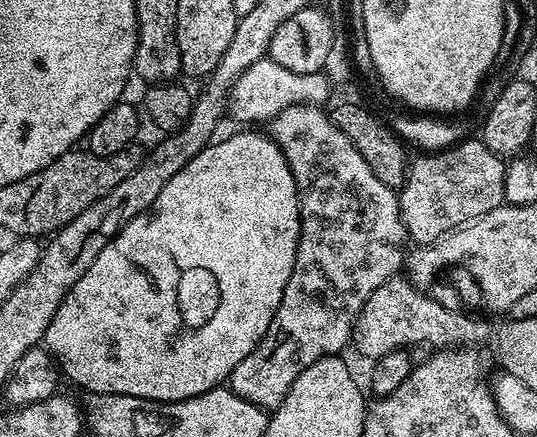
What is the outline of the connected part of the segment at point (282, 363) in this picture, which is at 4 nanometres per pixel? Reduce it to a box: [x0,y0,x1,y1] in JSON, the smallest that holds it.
[227,104,407,408]

